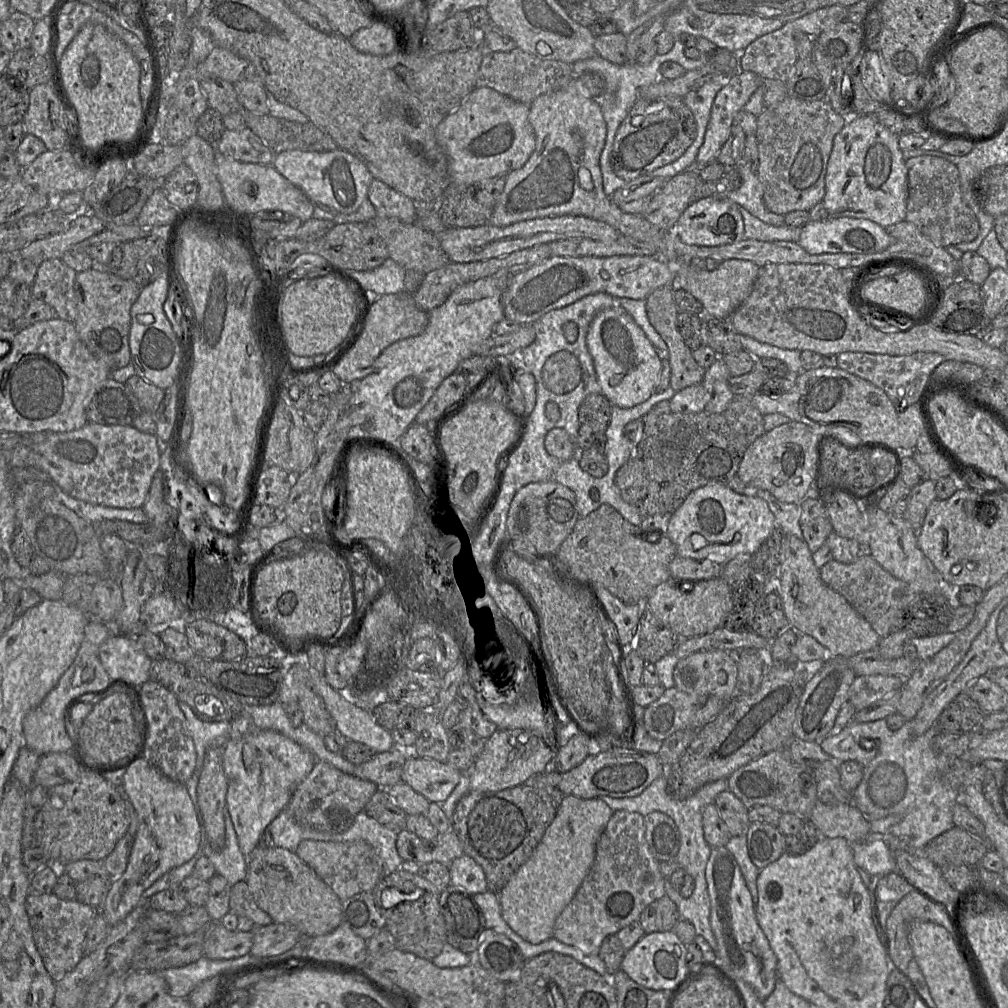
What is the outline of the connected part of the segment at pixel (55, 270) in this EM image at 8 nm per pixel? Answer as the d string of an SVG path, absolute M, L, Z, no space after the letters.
M61 258L43 261L37 270L32 288L32 297L43 300L55 311L57 317L75 322L76 296L74 281L77 272Z

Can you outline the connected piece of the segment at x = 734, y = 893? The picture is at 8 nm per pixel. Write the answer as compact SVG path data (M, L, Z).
M725 846L712 848L705 876L710 898L710 925L717 943L714 961L733 980L746 982L759 998L765 999L773 992L778 979L777 957L757 922L752 895L740 867Z

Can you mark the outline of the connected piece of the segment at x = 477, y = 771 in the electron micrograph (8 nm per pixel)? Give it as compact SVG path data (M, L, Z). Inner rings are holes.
M497 729L485 742L484 749L475 758L470 772L470 791L496 792L524 784L534 776L550 770L558 745L549 746L538 732Z

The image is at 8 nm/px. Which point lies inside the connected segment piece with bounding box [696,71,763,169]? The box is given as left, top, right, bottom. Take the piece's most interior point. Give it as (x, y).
(731, 98)

